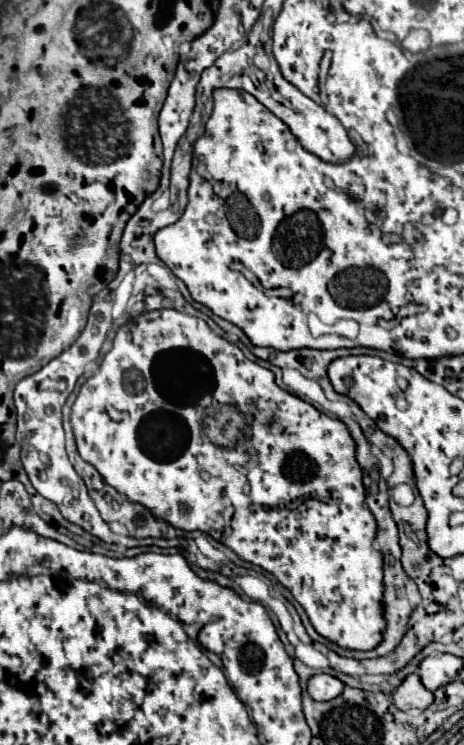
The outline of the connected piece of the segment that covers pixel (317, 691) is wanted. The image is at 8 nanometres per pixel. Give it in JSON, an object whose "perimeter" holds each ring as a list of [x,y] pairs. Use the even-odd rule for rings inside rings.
{"perimeter":[[[317,673],[309,679],[307,683],[307,693],[315,699],[315,701],[329,701],[335,699],[339,693],[343,693],[343,683],[329,675],[329,673]]]}

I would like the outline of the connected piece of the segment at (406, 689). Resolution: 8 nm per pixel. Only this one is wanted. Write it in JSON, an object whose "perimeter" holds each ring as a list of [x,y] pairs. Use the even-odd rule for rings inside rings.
{"perimeter":[[[411,673],[407,675],[401,685],[395,687],[395,691],[391,693],[393,703],[401,709],[401,711],[409,711],[409,709],[425,709],[427,705],[431,705],[433,701],[433,693],[423,689],[419,675]]]}

